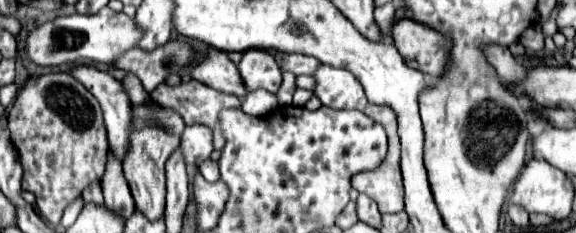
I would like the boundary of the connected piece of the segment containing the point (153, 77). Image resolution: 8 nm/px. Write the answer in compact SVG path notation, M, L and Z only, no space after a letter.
M168 41L168 45L162 45L160 49L156 49L156 53L140 53L140 49L128 49L112 61L112 67L134 73L142 81L142 87L152 93L166 75L186 69L192 57L194 55L188 45Z

